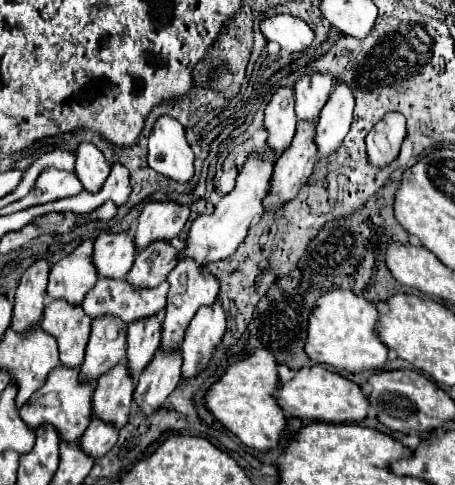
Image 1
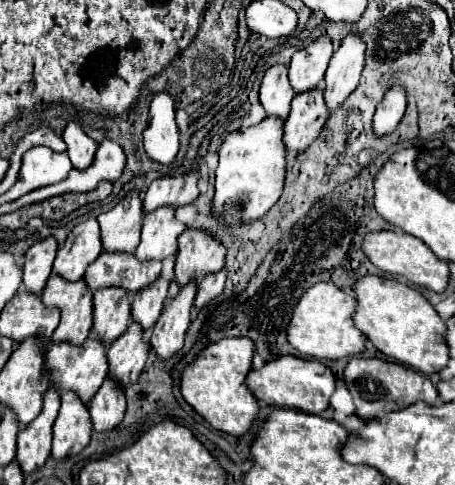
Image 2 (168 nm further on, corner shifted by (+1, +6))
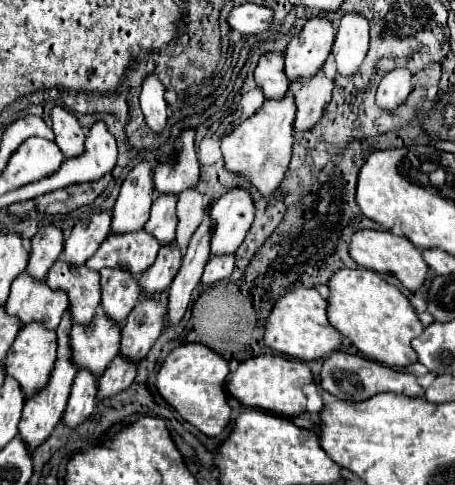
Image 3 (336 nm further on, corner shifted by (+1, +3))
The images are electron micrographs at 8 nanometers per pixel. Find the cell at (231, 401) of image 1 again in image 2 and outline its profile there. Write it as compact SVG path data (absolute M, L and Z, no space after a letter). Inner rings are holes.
M223 338L219 342L209 342L195 356L195 360L185 366L179 382L183 400L215 430L241 436L257 420L257 400L245 386L245 376L251 370L253 354L255 344L249 338Z

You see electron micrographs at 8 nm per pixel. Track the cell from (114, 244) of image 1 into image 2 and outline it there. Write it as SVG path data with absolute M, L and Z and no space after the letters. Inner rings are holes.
M131 190L113 210L101 214L101 242L105 250L121 250L133 254L139 246L143 200L139 190Z

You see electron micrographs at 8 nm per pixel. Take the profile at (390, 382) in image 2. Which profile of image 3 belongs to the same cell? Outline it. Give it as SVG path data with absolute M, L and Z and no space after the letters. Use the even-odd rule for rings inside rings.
M343 351L333 353L325 359L321 369L321 387L335 395L341 401L367 401L379 393L401 393L409 397L425 397L425 389L417 383L417 377L411 373L401 373L387 365L381 365L371 359L363 359L359 355L349 355Z

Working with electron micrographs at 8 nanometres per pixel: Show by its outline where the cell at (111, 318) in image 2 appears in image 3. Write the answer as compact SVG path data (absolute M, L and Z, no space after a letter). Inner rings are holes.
M101 269L101 307L109 319L123 323L139 301L139 285L125 269Z

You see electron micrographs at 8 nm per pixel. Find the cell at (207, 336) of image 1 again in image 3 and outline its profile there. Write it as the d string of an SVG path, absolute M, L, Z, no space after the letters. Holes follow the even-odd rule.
M233 255L211 257L209 263L205 265L205 273L201 277L201 285L209 287L209 285L213 285L217 281L227 279L233 273L233 267L235 267L235 257Z

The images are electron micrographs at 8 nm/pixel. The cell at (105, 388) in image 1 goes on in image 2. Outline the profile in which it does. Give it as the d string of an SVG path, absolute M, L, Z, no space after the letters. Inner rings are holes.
M131 322L127 334L123 334L123 338L119 338L119 342L115 342L115 346L109 346L107 350L109 376L121 386L137 382L149 360L149 352L151 346L143 340L143 330L139 330L139 326Z

